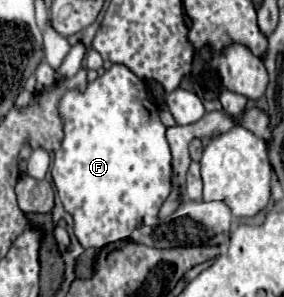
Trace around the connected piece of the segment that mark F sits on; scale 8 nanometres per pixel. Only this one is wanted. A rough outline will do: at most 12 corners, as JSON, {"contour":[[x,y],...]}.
{"contour":[[146,83],[62,97],[52,179],[82,247],[156,225],[172,191]]}

